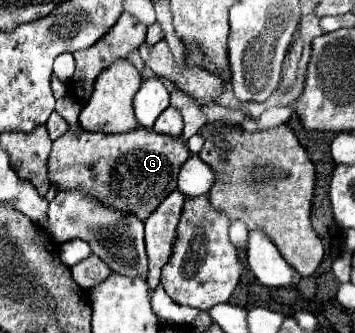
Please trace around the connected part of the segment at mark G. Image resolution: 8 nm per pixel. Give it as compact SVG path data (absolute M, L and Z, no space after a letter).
M70 96L56 102L56 112L62 118L66 116L68 122L68 132L54 140L48 160L50 182L58 188L82 188L104 204L128 210L140 220L146 220L148 214L154 212L172 190L176 190L178 172L190 158L190 150L186 148L186 140L182 136L168 136L142 126L134 128L134 132L120 132L116 136L108 136L104 132L76 134L80 104L76 104Z

